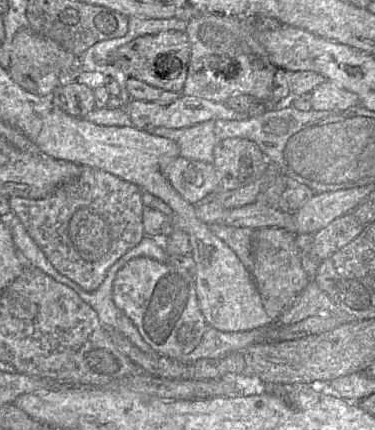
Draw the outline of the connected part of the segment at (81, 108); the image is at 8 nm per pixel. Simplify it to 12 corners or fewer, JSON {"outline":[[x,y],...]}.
{"outline":[[79,82],[50,98],[62,111],[84,117],[95,109],[94,90]]}

